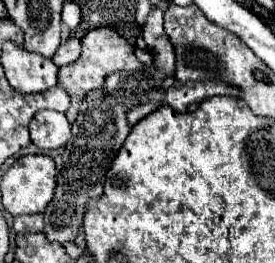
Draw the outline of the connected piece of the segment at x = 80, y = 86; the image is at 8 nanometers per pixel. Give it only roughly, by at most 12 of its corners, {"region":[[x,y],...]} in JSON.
{"region":[[110,27],[82,39],[82,55],[62,67],[70,123],[82,99],[118,71],[142,71],[136,47]]}

